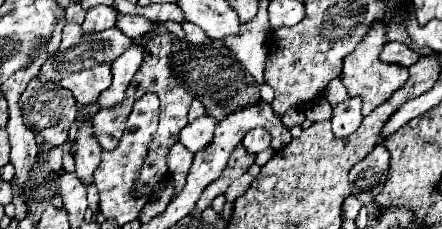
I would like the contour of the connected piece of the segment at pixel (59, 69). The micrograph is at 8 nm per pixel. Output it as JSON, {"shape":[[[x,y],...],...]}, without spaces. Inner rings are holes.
{"shape":[[[65,24],[63,28],[63,40],[55,56],[49,56],[47,62],[41,68],[43,80],[51,80],[59,84],[61,88],[67,88],[73,92],[75,100],[83,106],[93,104],[97,96],[111,86],[111,62],[121,56],[129,46],[131,38],[125,36],[119,28],[109,28],[95,34],[83,34],[79,24]]]}

